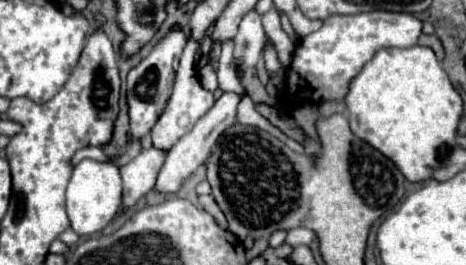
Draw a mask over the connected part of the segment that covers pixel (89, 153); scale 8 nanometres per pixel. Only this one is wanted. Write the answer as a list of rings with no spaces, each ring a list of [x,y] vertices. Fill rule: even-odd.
[[[87,146],[87,148],[81,148],[75,156],[73,156],[73,166],[79,164],[83,158],[91,158],[91,160],[97,160],[97,162],[107,162],[109,158],[105,156],[105,152],[101,148],[93,148],[93,146]]]

